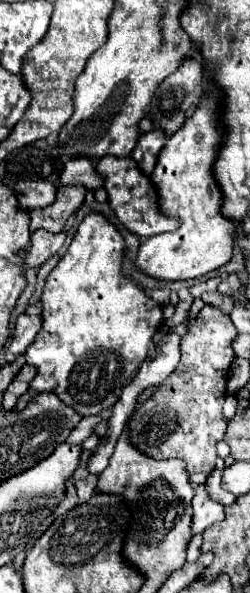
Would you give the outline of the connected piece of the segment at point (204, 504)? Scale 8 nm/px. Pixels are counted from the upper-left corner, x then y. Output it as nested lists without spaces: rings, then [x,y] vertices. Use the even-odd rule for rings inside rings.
[[[205,485],[197,487],[197,493],[193,497],[193,535],[203,533],[207,527],[211,527],[217,521],[225,519],[225,507],[217,501],[213,501],[207,493]]]

